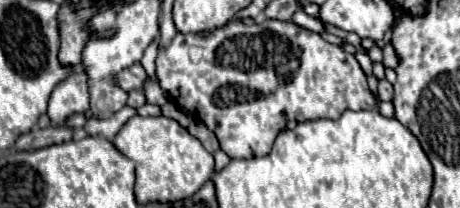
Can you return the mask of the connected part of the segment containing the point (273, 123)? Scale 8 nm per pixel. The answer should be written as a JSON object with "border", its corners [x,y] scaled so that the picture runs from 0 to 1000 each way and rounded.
{"border":[[[504,96],[487,135],[457,154],[452,183],[387,154],[374,202],[343,250],[339,375],[348,423],[365,442],[370,481],[391,529],[426,548],[474,654],[478,712],[500,760],[557,760],[587,740],[600,654],[630,577],[730,577],[748,529],[822,519],[822,471],[800,423],[796,356],[765,260],[700,192],[687,154],[609,96],[574,96],[552,125]]]}

